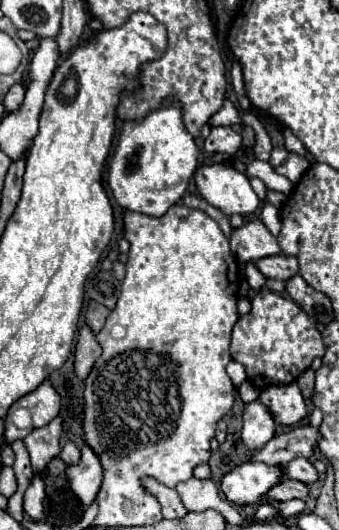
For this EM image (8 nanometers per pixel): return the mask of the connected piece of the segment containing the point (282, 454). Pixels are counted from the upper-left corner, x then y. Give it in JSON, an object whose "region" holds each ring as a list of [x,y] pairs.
{"region":[[[312,425],[296,427],[288,433],[272,437],[264,449],[254,453],[252,461],[264,461],[268,465],[284,465],[294,457],[314,457],[318,441],[322,439],[320,431]]]}

